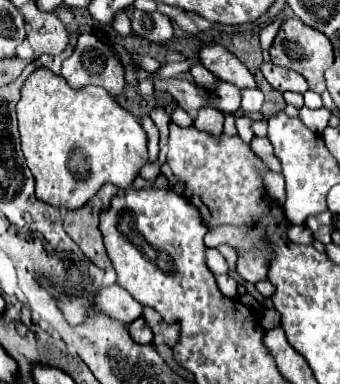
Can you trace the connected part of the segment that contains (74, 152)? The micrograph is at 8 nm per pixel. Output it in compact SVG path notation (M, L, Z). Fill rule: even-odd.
M38 68L24 82L16 114L22 152L36 182L36 198L50 206L82 208L104 184L126 190L148 162L144 128L104 88L74 90L62 76Z

